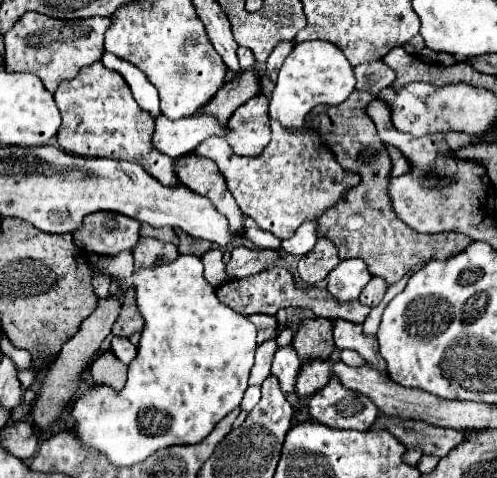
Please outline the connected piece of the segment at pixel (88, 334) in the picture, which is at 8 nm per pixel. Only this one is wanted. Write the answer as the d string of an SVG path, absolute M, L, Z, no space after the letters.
M113 296L113 298L107 298L107 300L99 300L99 306L95 308L95 312L83 320L79 332L63 344L57 360L49 366L45 378L43 378L43 384L41 384L41 390L39 390L39 398L35 400L33 404L33 416L35 416L35 422L39 428L47 428L59 414L61 410L67 406L71 394L79 388L81 384L81 372L83 368L91 362L91 356L97 354L99 346L103 344L103 340L107 336L111 336L111 328L119 316L119 298Z

